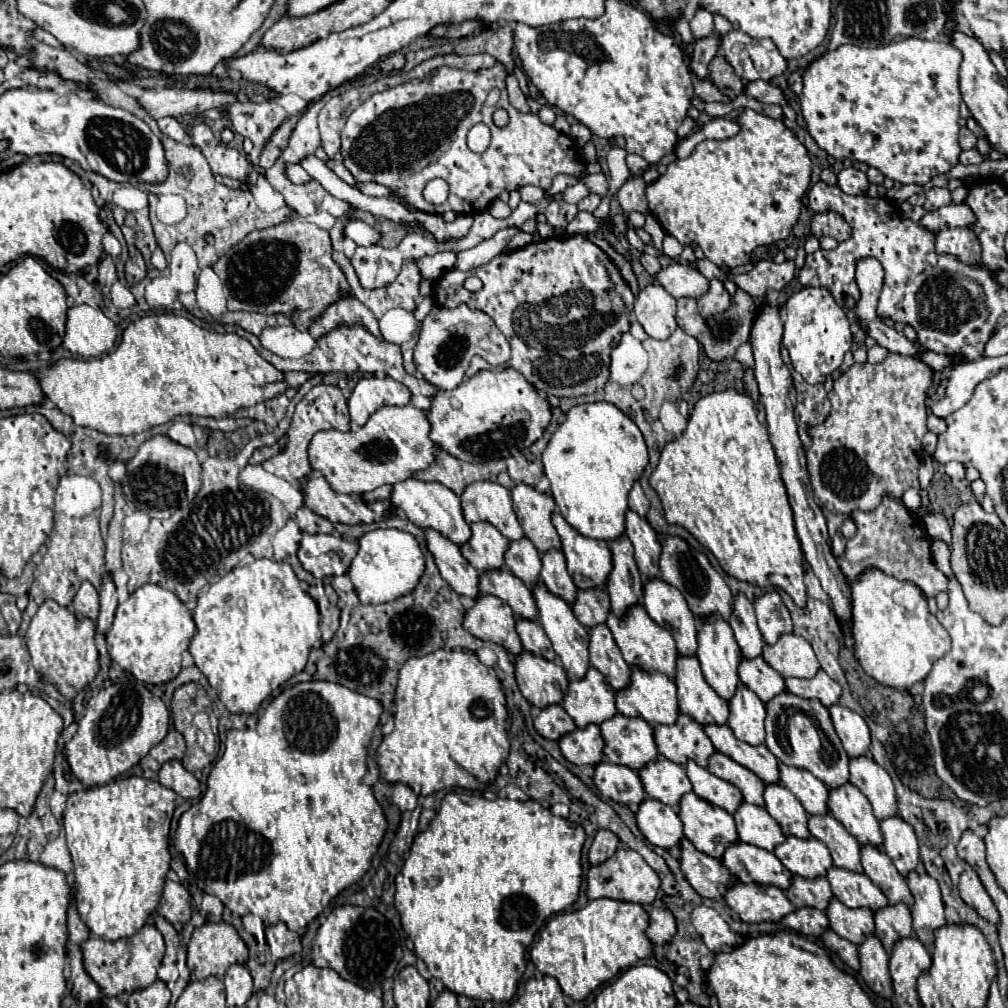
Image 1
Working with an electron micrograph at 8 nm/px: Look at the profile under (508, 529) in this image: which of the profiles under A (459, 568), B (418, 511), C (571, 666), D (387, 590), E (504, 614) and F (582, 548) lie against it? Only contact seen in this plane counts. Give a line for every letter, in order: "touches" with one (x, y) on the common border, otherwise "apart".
A: apart
B: touches (462, 512)
C: apart
D: apart
E: apart
F: apart

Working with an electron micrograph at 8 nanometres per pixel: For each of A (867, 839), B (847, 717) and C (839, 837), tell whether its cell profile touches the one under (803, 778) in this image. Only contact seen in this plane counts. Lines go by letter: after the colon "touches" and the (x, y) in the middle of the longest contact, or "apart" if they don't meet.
A: touches (827, 801)
B: apart
C: touches (818, 815)

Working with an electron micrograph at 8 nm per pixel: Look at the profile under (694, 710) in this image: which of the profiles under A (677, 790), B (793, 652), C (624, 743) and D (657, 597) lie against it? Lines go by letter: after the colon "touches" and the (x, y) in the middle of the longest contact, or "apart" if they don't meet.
A: apart
B: apart
C: apart
D: touches (687, 655)

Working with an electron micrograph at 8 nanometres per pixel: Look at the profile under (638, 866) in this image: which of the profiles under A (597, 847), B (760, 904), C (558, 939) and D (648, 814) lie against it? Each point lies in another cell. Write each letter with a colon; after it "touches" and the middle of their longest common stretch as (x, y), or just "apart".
A: touches (606, 858)
B: apart
C: touches (618, 899)
D: apart

